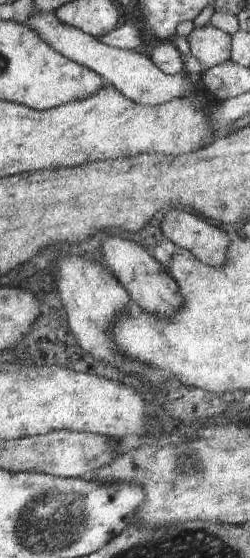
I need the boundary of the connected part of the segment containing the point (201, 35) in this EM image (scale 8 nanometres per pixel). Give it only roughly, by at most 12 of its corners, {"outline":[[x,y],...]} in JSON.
{"outline":[[212,23],[186,38],[202,71],[230,60],[231,35]]}

